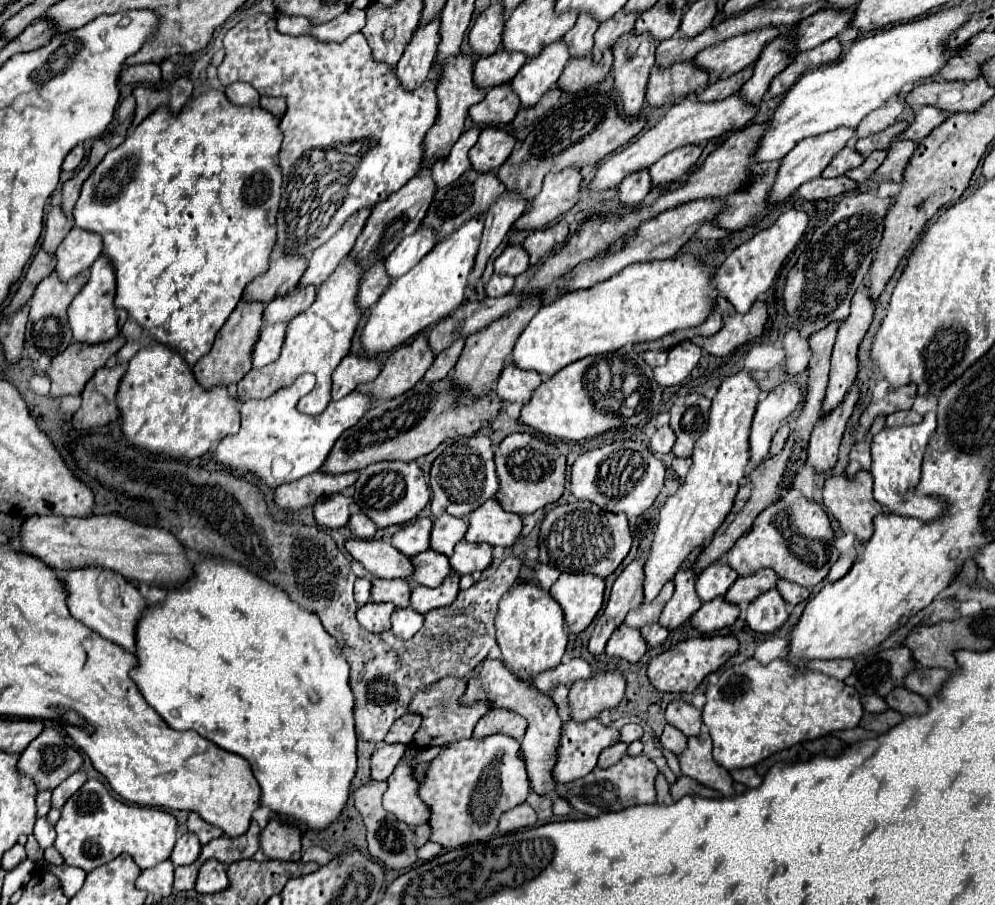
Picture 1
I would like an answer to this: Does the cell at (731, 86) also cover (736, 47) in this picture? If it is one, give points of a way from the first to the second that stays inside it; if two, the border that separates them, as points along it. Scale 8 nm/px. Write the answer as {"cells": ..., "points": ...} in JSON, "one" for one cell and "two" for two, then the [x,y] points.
{"cells":"two","points":[[713,79],[730,78],[731,76],[733,76],[733,74],[737,74],[737,72],[744,70],[746,67],[749,67],[750,65],[753,66]]}

